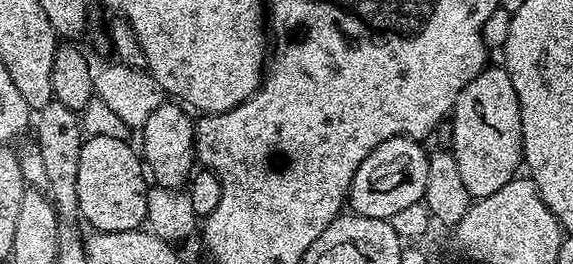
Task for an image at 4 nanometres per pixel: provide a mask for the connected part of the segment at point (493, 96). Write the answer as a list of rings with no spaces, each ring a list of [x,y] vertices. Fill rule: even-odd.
[[[486,65],[479,76],[459,92],[451,111],[452,122],[451,153],[459,168],[459,180],[463,180],[470,199],[491,196],[491,192],[499,192],[503,184],[518,177],[523,166],[523,128],[519,96],[515,96],[515,84],[511,84],[506,70]]]

